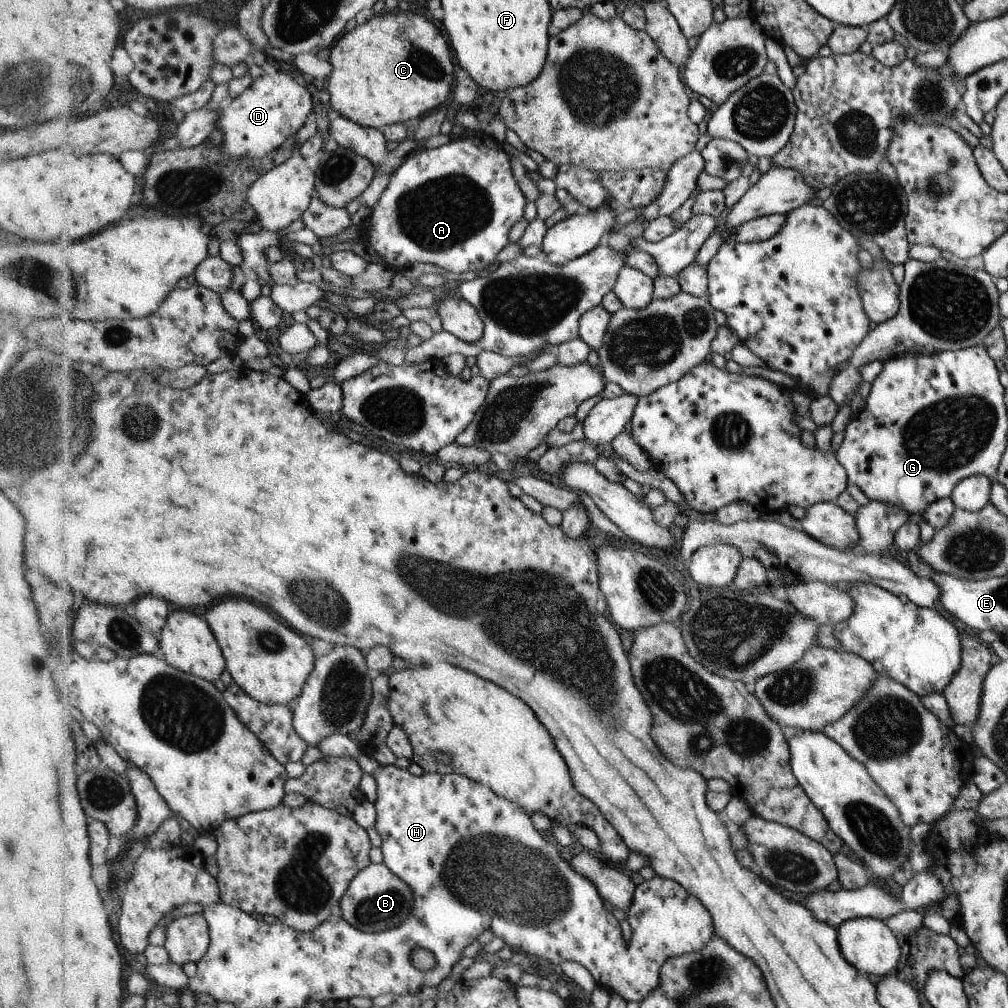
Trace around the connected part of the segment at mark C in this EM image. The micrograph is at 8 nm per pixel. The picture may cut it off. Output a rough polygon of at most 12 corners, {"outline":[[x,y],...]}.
{"outline":[[386,11],[332,46],[330,106],[383,129],[452,92],[444,34]]}

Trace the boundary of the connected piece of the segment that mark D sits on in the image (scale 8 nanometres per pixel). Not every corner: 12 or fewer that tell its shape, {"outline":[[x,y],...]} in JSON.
{"outline":[[279,68],[223,103],[225,148],[267,157],[306,126],[308,88]]}

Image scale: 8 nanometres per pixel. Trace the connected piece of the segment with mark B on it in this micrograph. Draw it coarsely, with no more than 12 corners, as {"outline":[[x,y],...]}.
{"outline":[[384,862],[342,898],[341,917],[365,933],[402,925],[415,896]]}

